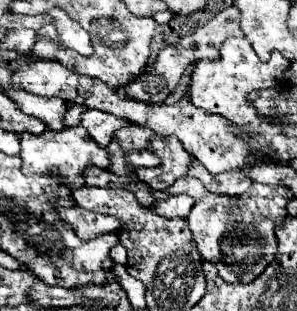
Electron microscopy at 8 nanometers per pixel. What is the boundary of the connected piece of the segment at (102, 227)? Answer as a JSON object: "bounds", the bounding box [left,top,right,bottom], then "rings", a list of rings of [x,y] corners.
{"bounds":[59,205,121,241],"rings":[[[77,205],[59,209],[59,217],[61,217],[63,223],[71,225],[75,229],[77,237],[83,239],[83,241],[91,241],[91,237],[99,237],[103,233],[119,235],[119,229],[121,229],[121,221],[119,219],[81,209]]]}

